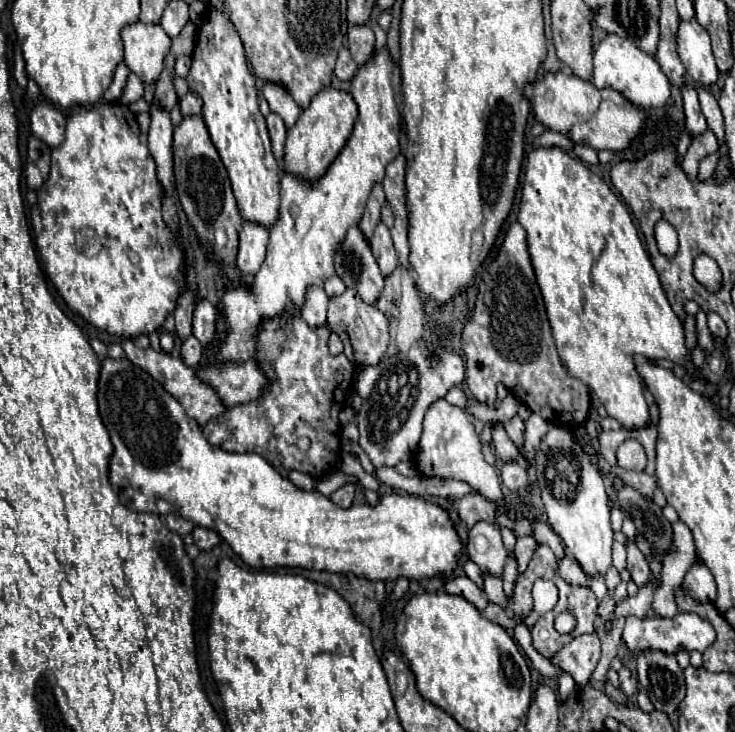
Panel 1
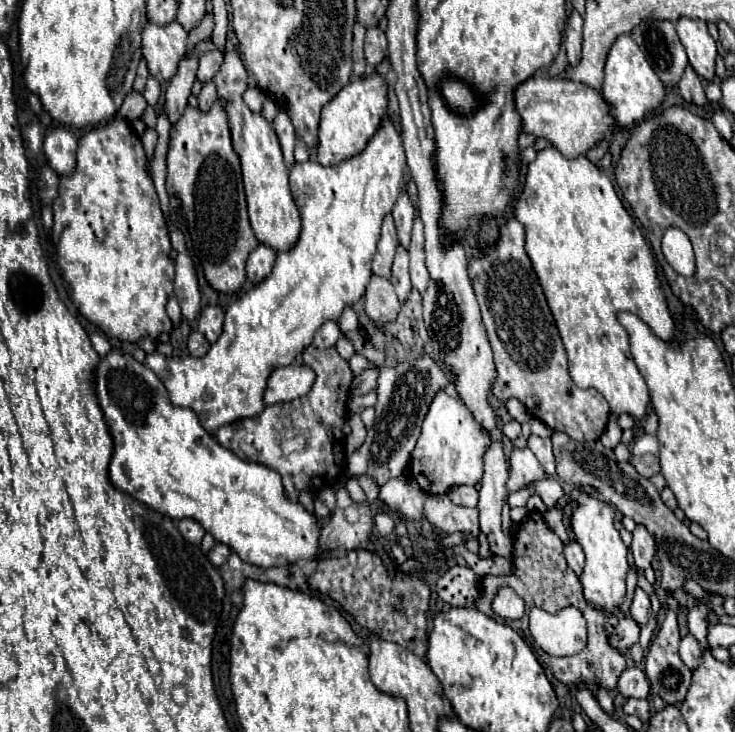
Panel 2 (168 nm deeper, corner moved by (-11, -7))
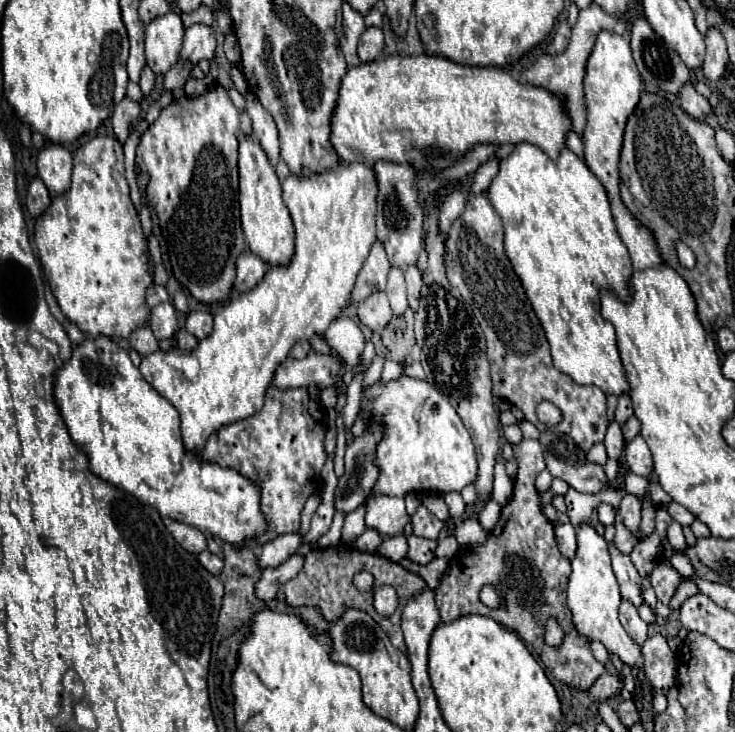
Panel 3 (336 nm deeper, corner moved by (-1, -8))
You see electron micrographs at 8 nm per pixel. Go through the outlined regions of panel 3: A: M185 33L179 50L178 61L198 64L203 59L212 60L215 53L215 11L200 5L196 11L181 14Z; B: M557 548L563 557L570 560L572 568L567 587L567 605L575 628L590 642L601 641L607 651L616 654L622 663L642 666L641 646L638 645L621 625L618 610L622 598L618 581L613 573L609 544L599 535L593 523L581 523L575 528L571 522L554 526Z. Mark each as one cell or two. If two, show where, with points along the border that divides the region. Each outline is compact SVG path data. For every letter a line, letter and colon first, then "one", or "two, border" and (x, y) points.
A: two, border (212, 26), (198, 22), (185, 28)
B: two, border (576, 528), (576, 549), (572, 560)

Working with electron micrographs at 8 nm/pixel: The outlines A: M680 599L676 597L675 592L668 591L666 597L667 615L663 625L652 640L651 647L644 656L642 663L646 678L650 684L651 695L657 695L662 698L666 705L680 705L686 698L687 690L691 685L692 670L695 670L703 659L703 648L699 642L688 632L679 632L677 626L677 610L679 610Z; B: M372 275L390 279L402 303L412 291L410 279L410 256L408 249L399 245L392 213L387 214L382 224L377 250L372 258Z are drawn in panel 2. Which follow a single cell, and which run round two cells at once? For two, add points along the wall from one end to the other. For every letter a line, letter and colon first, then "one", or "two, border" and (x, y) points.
A: two, border (683, 632), (680, 637), (678, 651), (682, 662), (691, 671)
B: two, border (398, 244), (391, 263), (390, 278)

